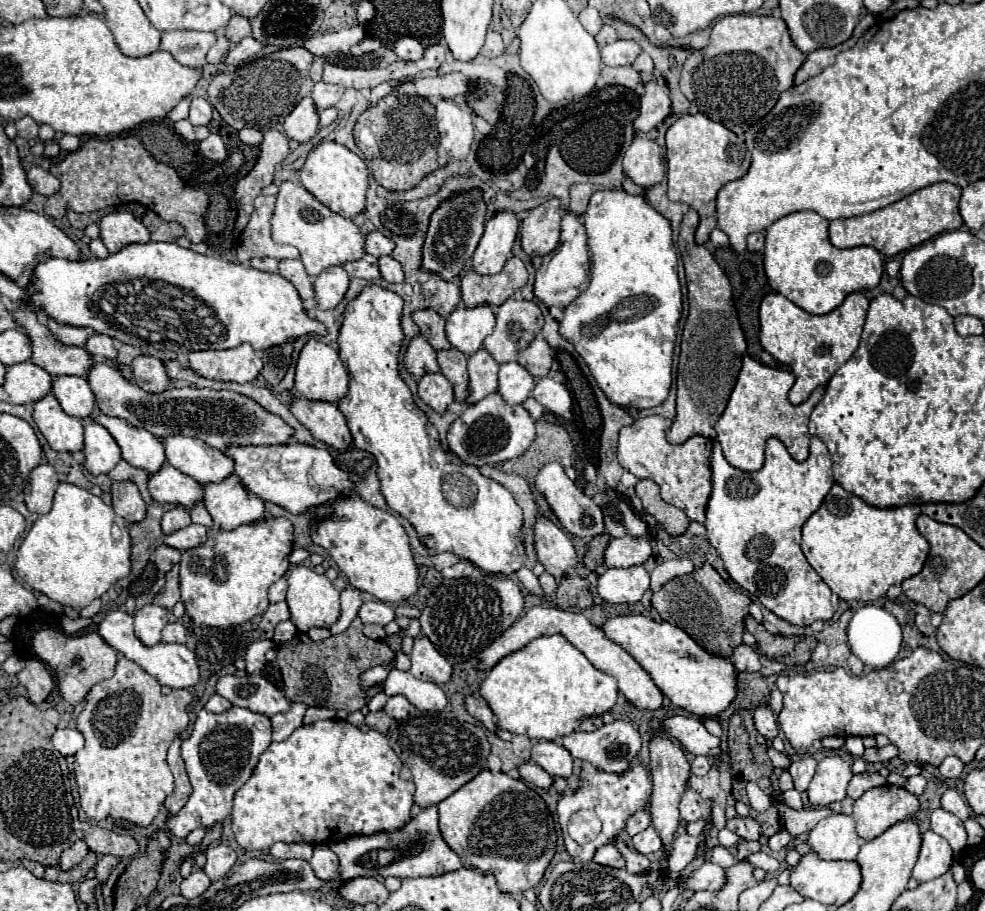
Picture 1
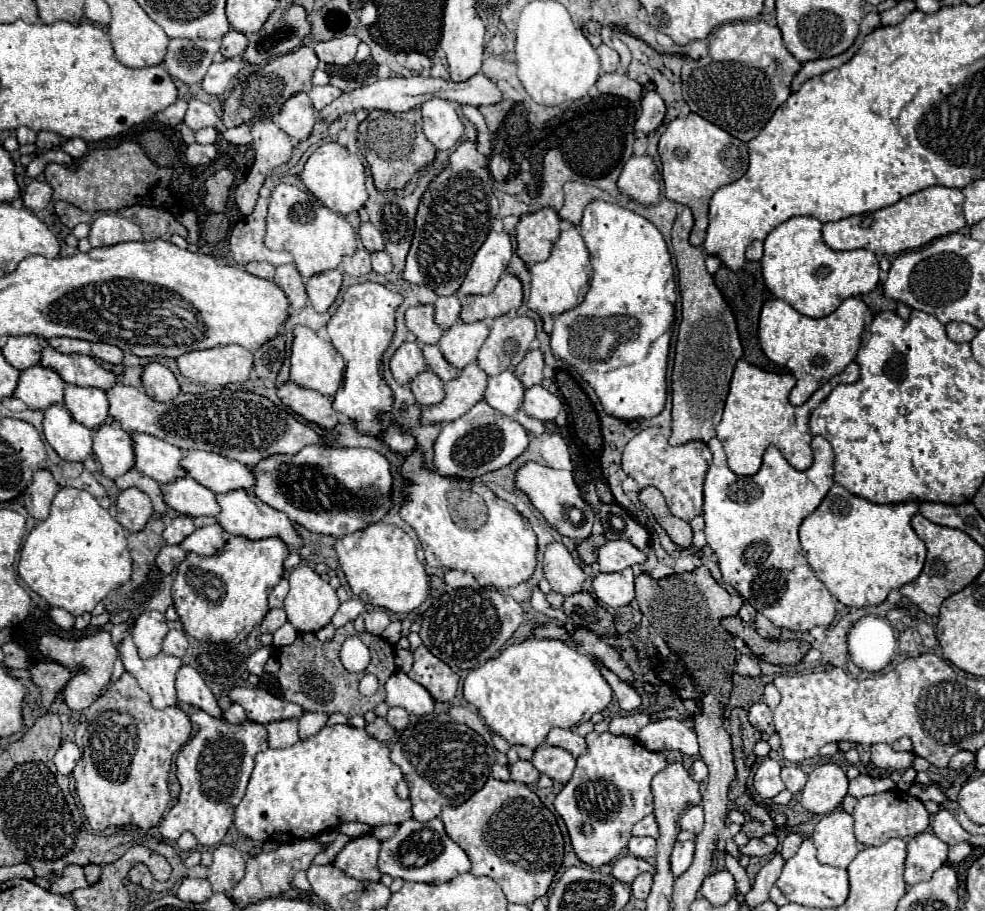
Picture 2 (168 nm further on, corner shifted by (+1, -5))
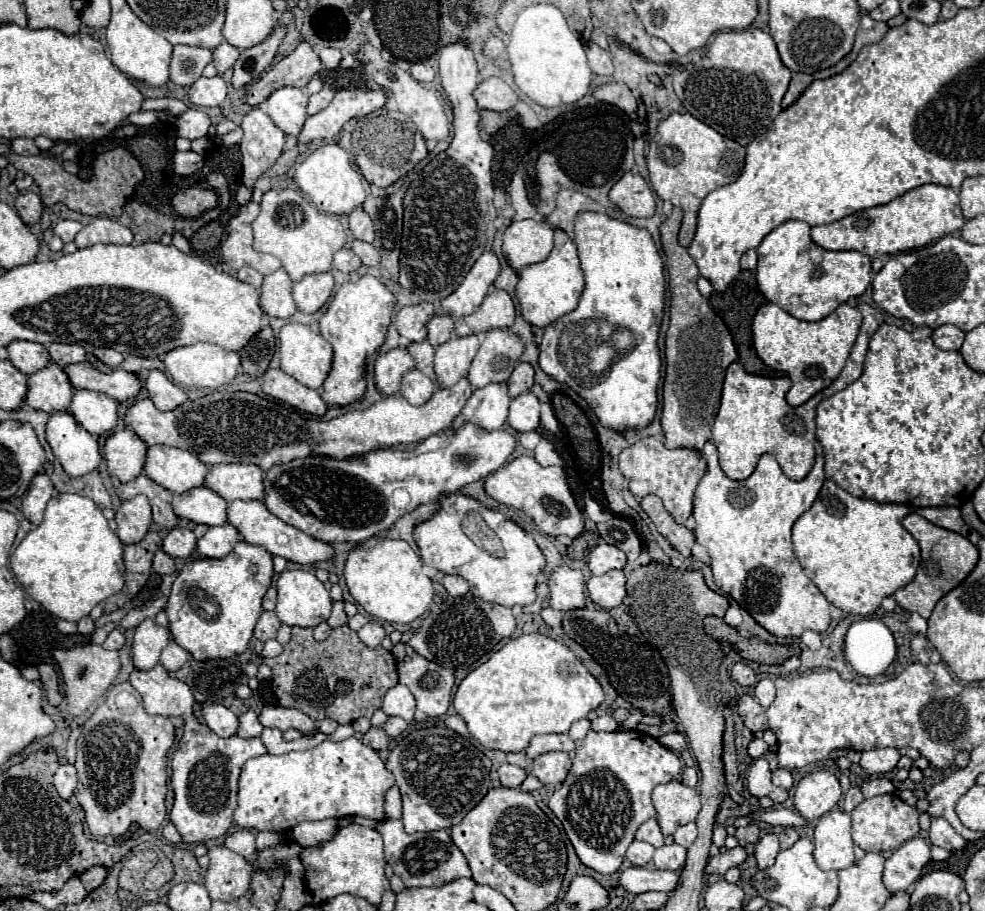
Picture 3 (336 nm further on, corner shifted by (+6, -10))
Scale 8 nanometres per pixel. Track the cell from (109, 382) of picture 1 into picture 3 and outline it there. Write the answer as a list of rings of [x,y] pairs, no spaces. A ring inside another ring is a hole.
[[[462,378],[452,388],[436,390],[432,398],[420,406],[412,406],[406,398],[394,394],[380,398],[366,410],[352,410],[338,418],[322,420],[304,416],[298,408],[274,398],[260,398],[250,392],[212,392],[208,396],[188,400],[170,412],[160,412],[152,400],[140,400],[128,408],[124,420],[142,440],[146,440],[148,446],[166,444],[182,448],[198,454],[198,458],[210,466],[240,462],[258,464],[266,472],[276,464],[314,454],[346,460],[388,446],[422,442],[424,438],[446,430],[470,394],[472,386],[468,378]]]

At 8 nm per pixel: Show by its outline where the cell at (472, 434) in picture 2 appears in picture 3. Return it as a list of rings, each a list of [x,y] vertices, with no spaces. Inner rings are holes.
[[[468,422],[456,432],[444,430],[442,434],[434,434],[426,438],[424,442],[420,442],[416,448],[406,450],[406,452],[382,448],[362,458],[348,458],[348,460],[336,460],[328,456],[308,456],[304,460],[276,464],[274,468],[266,472],[264,486],[266,486],[268,496],[264,498],[264,504],[280,520],[284,520],[290,526],[296,526],[304,534],[310,534],[318,540],[324,540],[330,544],[332,542],[360,544],[376,536],[378,532],[390,528],[398,518],[412,512],[416,506],[434,502],[442,494],[452,494],[470,482],[486,478],[488,474],[504,466],[514,446],[516,442],[510,432],[506,430],[486,432],[480,426],[474,426]]]

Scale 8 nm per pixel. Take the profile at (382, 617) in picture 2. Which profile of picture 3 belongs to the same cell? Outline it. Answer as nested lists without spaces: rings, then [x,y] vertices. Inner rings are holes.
[[[368,622],[366,626],[362,626],[362,628],[358,630],[358,638],[360,638],[368,648],[380,646],[380,642],[384,640],[384,636],[386,636],[386,632],[384,632],[384,628],[382,628],[380,622]]]

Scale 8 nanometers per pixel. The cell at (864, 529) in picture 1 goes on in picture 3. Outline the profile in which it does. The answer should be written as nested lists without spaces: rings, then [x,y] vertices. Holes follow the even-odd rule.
[[[826,480],[812,508],[806,510],[792,526],[796,558],[806,576],[818,586],[828,602],[848,614],[870,616],[880,606],[882,598],[892,596],[898,588],[910,584],[920,566],[920,546],[902,526],[902,518],[908,512],[910,508],[906,504],[880,504],[874,500],[856,498],[836,482]]]

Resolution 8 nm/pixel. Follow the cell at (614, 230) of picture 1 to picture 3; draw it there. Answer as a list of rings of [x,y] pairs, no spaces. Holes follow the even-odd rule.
[[[582,212],[574,224],[574,242],[578,246],[578,258],[584,270],[586,286],[580,296],[580,304],[574,312],[564,314],[556,322],[552,322],[544,330],[544,340],[540,344],[540,368],[544,374],[570,386],[578,396],[582,396],[588,406],[594,410],[602,426],[612,428],[616,432],[638,430],[648,426],[654,420],[658,398],[658,382],[660,382],[660,354],[658,354],[658,330],[662,322],[664,310],[664,264],[654,246],[648,230],[634,228],[626,222],[614,220],[606,214]],[[606,340],[612,342],[616,350],[616,358],[606,364]]]

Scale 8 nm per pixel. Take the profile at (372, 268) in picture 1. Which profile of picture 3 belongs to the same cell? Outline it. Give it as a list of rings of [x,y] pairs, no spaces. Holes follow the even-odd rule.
[[[342,248],[334,254],[334,262],[332,268],[342,270],[342,272],[350,272],[350,270],[358,270],[362,266],[362,260],[350,250],[350,248]]]

